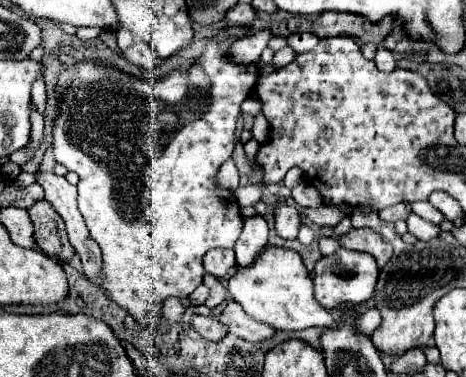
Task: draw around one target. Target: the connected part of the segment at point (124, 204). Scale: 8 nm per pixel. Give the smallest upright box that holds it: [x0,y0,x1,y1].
[53,25,261,327]

